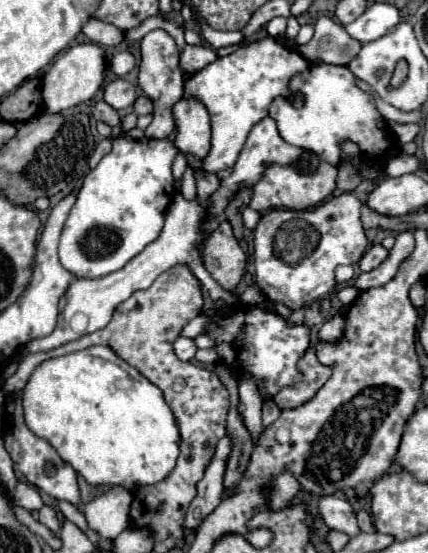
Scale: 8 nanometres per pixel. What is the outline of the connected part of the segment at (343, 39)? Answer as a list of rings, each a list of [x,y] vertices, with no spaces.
[[[319,16],[313,38],[307,44],[297,46],[297,50],[309,62],[345,66],[361,50],[361,44],[353,40],[341,24],[335,24],[329,16]]]

